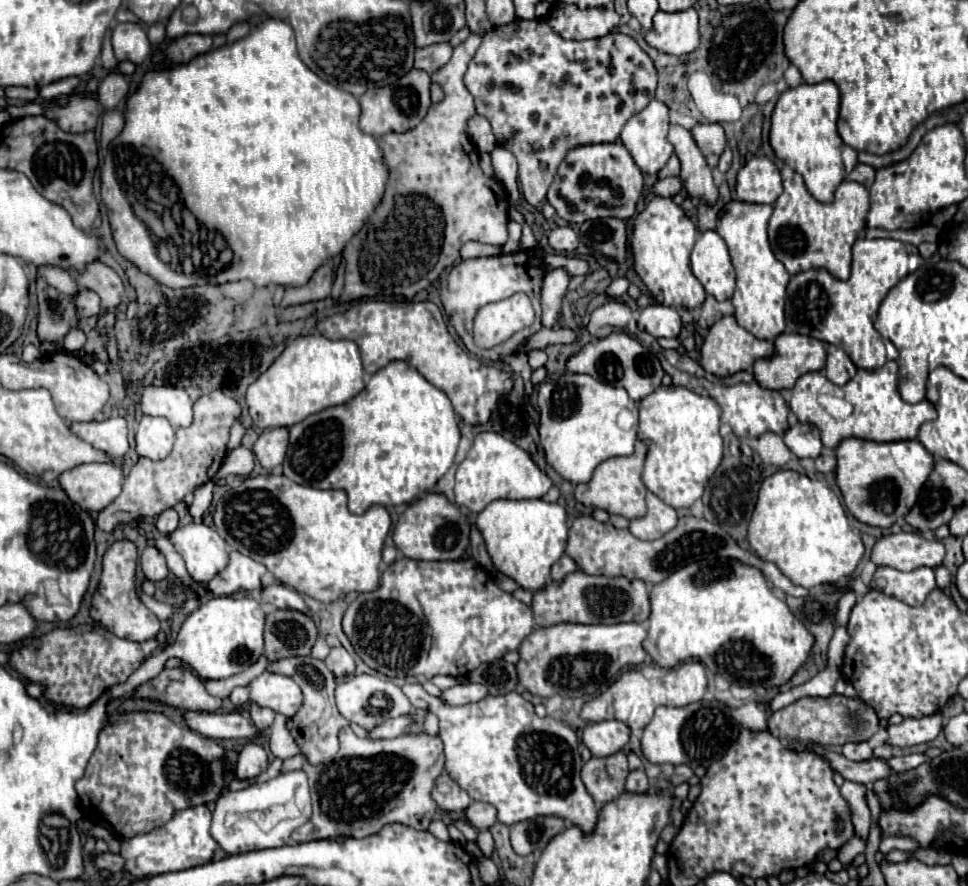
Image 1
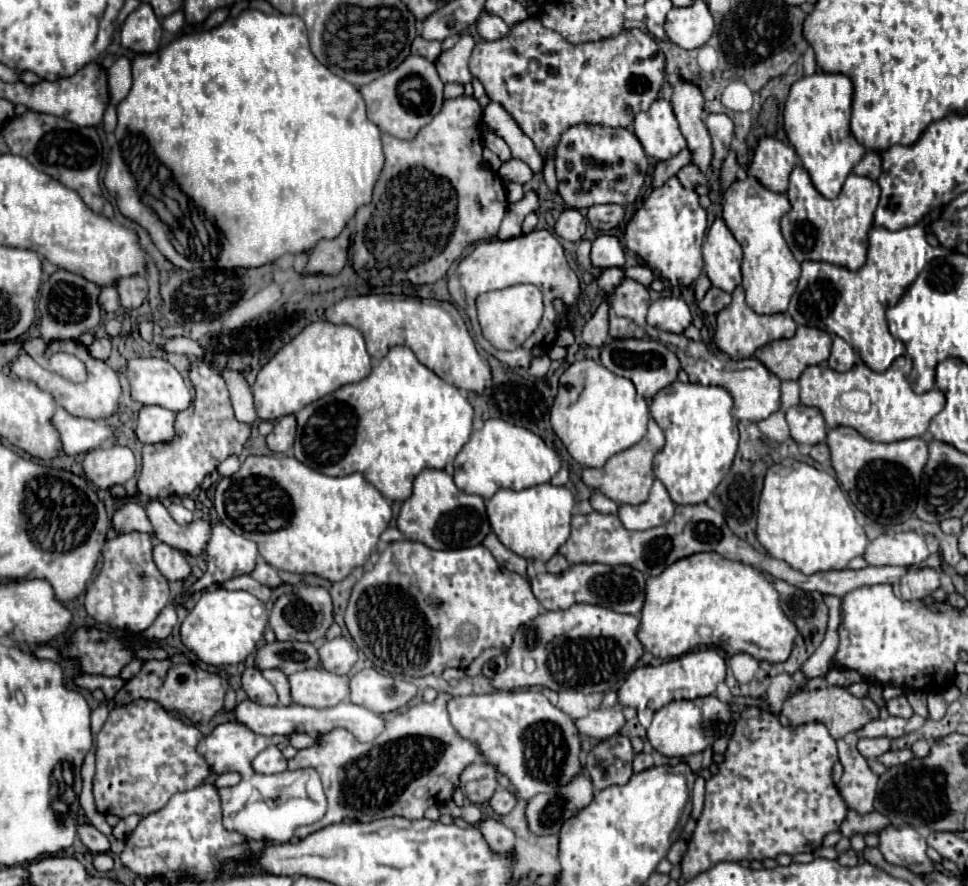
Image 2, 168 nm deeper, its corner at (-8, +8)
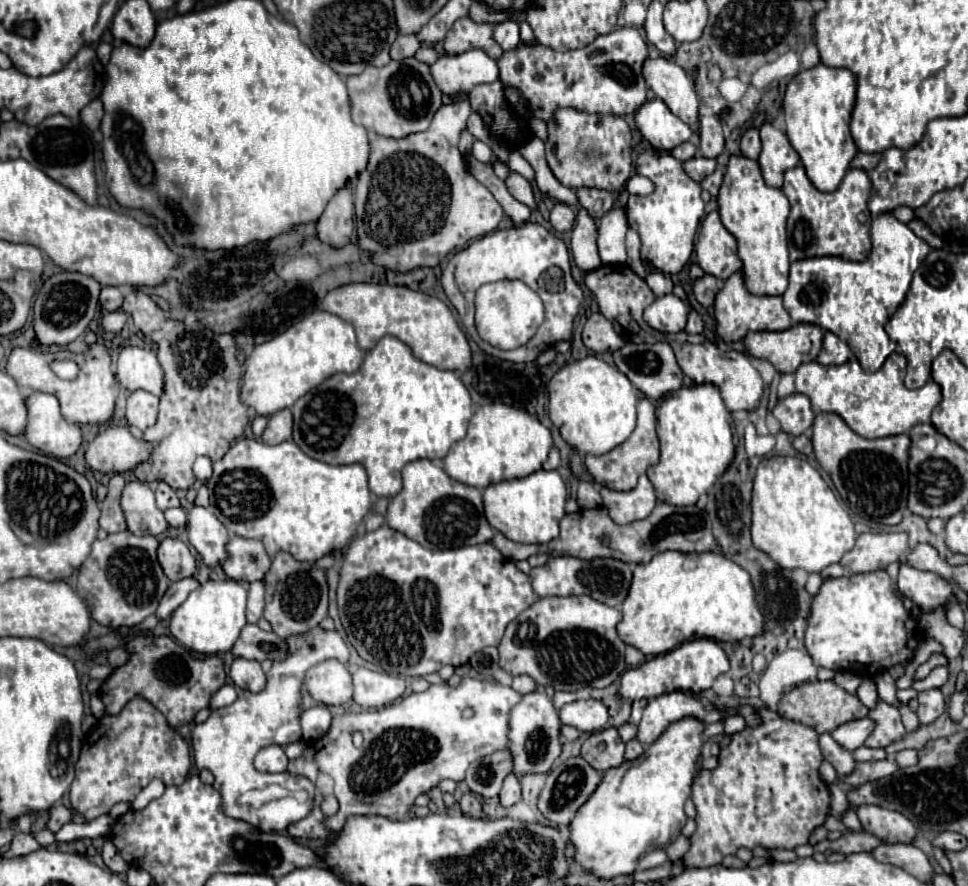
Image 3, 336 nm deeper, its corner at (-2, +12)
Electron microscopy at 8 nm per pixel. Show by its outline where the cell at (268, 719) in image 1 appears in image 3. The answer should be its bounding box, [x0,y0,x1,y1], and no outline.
[230,658,266,692]

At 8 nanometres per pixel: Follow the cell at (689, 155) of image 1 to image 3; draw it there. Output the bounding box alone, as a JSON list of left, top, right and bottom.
[644,58,698,132]

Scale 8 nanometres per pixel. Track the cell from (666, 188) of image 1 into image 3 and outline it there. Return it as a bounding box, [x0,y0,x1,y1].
[684,156,716,182]

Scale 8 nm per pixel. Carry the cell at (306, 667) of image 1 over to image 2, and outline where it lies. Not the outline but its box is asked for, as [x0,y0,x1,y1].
[256,642,320,674]

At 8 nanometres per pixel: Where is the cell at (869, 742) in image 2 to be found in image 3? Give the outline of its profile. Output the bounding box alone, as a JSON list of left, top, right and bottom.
[864,702,906,748]

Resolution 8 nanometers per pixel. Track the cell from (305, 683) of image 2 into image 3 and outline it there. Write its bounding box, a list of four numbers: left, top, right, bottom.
[306,660,352,706]

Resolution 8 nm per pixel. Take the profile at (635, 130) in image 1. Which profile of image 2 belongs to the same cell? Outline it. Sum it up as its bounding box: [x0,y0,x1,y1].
[634,100,686,160]

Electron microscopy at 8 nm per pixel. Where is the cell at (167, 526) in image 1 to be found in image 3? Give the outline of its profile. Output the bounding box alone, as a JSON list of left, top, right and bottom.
[166,508,186,528]

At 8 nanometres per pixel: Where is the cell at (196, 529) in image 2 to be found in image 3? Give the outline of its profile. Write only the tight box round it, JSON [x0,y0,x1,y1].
[122,480,168,536]

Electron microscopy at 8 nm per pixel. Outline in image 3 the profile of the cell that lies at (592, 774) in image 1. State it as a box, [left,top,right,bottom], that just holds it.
[582,728,624,772]

